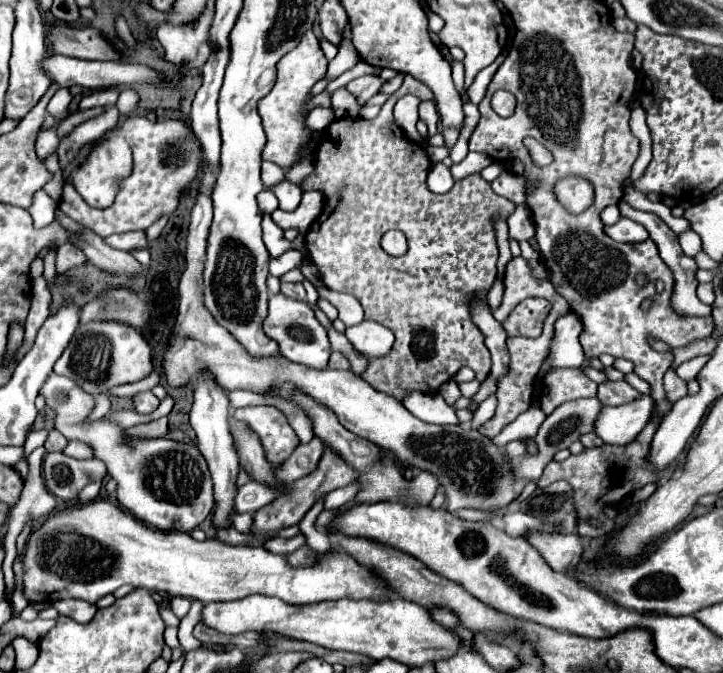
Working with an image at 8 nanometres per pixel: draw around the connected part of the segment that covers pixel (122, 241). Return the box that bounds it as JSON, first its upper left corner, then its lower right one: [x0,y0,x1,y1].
[105,232,149,250]

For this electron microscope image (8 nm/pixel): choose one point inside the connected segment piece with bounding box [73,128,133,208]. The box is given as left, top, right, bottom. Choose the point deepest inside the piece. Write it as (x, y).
(110, 161)

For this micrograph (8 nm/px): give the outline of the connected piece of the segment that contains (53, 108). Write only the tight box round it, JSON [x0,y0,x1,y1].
[47,88,73,124]

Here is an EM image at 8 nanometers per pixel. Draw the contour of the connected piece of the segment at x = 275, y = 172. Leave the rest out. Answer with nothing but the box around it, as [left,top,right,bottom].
[261,162,285,188]

